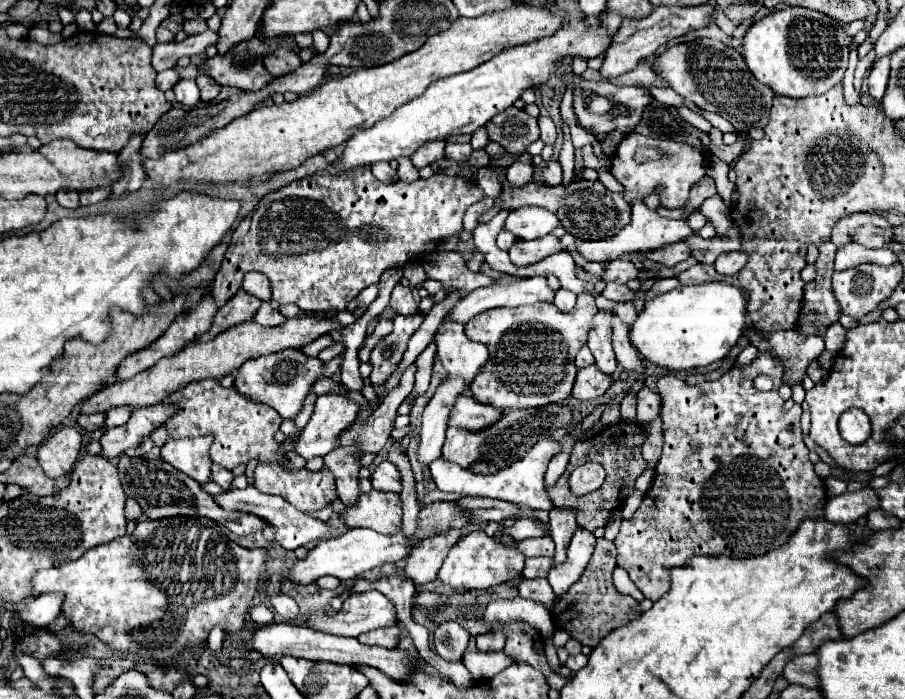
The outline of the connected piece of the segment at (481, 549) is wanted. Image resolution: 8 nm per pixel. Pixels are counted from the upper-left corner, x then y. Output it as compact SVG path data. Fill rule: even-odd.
M476 530L476 532L470 532L468 536L464 536L448 552L448 556L438 572L438 580L442 580L444 584L448 584L454 590L472 590L472 588L488 590L496 584L516 580L524 570L524 560L526 560L526 556L516 548L516 544L506 546L492 536L486 536L482 530Z

